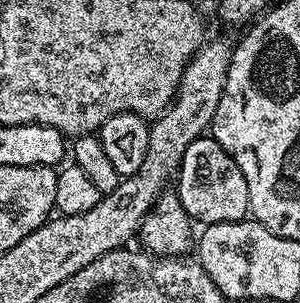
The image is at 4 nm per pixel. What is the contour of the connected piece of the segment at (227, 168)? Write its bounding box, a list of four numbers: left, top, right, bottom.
[176,134,250,226]

